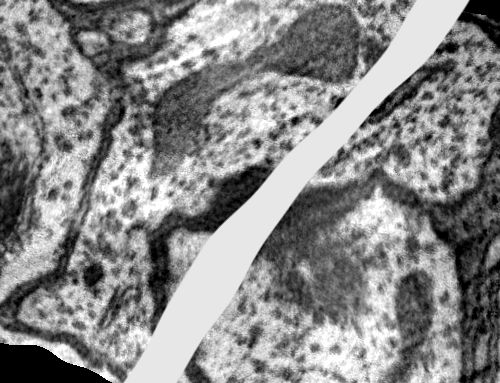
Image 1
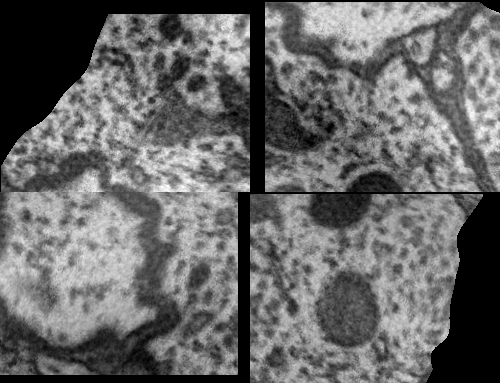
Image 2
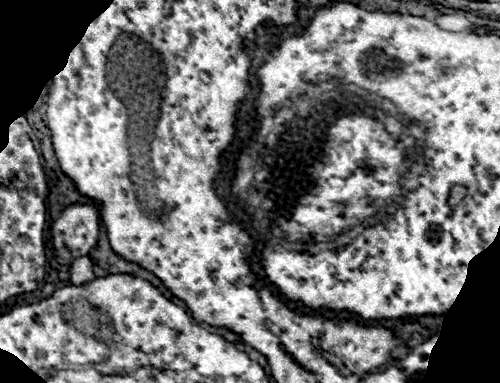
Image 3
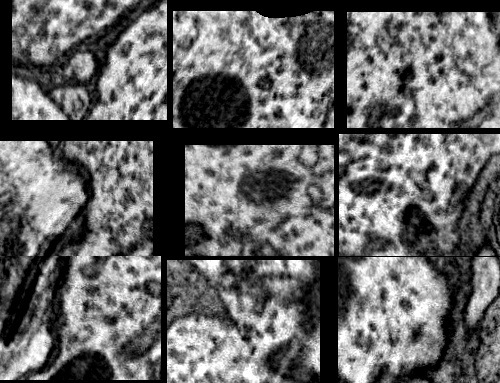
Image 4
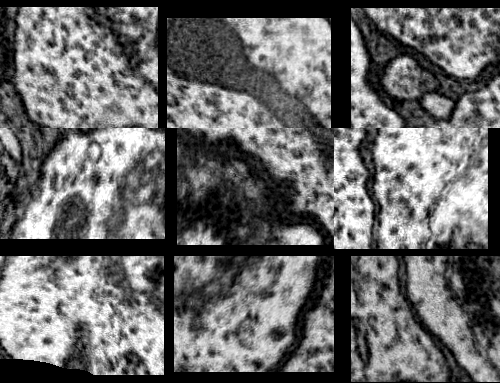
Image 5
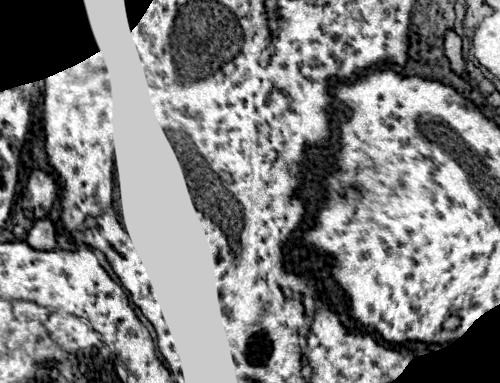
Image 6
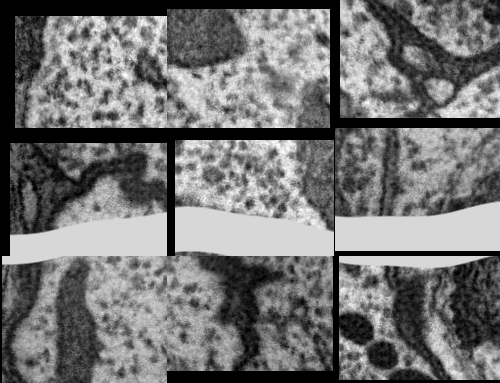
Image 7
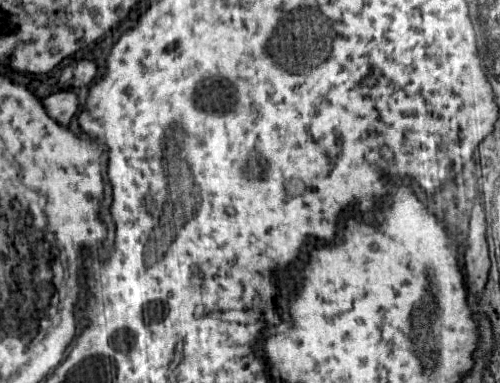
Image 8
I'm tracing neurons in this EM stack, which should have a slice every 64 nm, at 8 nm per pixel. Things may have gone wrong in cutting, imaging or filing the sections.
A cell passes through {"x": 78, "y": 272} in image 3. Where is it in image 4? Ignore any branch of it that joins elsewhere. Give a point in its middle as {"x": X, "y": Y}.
{"x": 76, "y": 103}

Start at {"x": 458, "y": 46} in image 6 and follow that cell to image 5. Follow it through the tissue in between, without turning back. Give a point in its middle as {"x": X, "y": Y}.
{"x": 7, "y": 139}

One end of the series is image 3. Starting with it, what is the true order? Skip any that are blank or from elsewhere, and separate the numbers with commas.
3, 5, 1, 6, 7, 8, 2, 4

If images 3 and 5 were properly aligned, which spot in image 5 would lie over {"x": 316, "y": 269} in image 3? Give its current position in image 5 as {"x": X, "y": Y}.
{"x": 293, "y": 266}

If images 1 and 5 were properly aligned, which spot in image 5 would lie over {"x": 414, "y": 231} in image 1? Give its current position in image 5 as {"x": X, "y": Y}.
{"x": 91, "y": 160}

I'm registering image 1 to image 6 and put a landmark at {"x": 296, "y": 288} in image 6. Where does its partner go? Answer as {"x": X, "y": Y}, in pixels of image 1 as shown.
{"x": 157, "y": 261}

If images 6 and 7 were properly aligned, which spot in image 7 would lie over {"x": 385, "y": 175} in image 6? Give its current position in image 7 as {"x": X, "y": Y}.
{"x": 149, "y": 273}

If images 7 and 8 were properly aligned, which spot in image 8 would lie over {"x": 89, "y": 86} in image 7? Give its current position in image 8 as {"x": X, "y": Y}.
{"x": 423, "y": 85}

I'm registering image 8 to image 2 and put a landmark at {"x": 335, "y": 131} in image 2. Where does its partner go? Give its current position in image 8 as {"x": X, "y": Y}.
{"x": 162, "y": 161}

